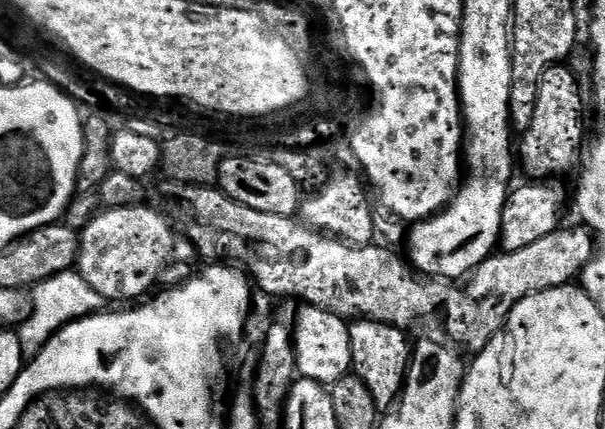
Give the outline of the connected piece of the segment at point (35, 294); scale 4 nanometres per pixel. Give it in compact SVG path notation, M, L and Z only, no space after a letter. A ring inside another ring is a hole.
M78 270L62 271L45 281L36 283L29 295L29 310L23 322L18 324L17 327L24 356L30 357L35 355L65 325L78 319L83 319L86 315L97 315L104 310L104 307L105 300L101 297L101 293L97 293L97 289L93 289L93 285L89 285L89 281L85 281L85 277L81 277Z

